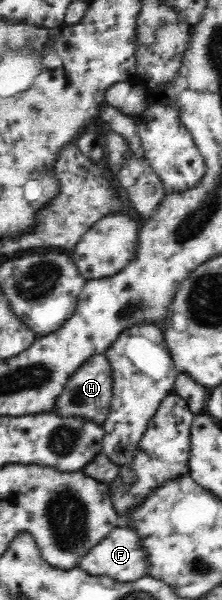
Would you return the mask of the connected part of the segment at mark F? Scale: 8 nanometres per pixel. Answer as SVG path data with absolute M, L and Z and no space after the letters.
M116 527L102 539L89 553L79 561L77 567L89 572L91 575L108 575L121 582L132 582L137 578L147 575L149 571L149 552L143 544L143 536L129 527Z

